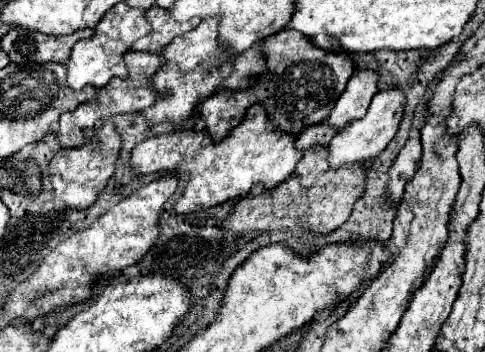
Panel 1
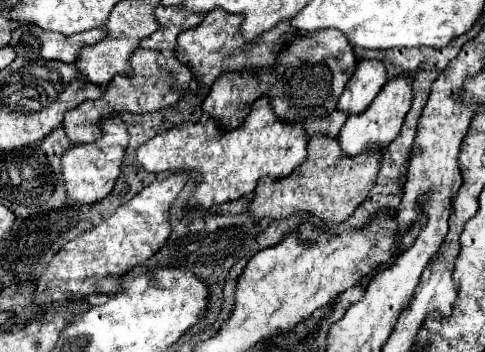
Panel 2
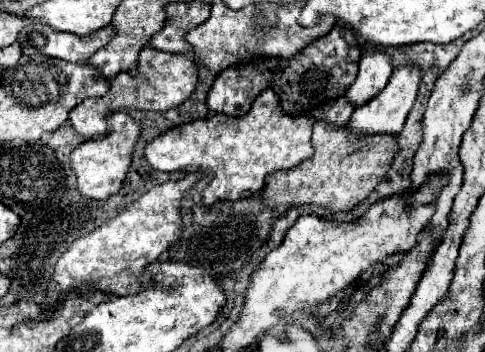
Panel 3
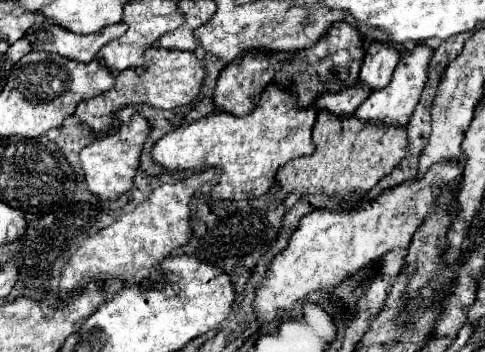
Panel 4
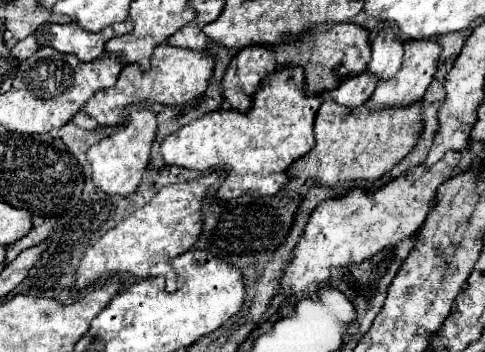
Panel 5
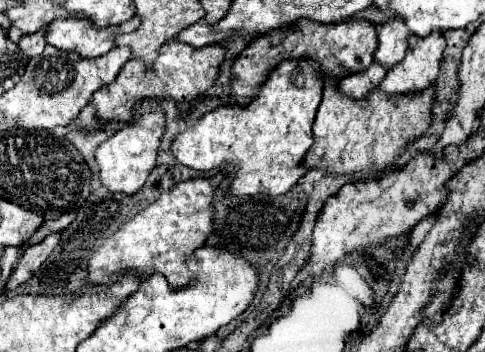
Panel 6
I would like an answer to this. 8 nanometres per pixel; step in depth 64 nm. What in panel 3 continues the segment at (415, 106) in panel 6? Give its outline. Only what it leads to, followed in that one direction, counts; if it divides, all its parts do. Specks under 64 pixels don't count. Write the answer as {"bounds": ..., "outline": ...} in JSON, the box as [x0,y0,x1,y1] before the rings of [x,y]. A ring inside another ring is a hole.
{"bounds":[260,122,396,212],"outline":[[[316,122],[312,134],[314,156],[304,160],[286,172],[276,172],[266,178],[266,188],[260,192],[260,198],[266,206],[300,206],[300,204],[318,204],[326,210],[342,210],[348,212],[358,206],[368,194],[376,188],[382,176],[388,172],[392,156],[396,154],[396,138],[394,136],[368,136],[358,144],[350,144],[346,140],[348,130],[330,128],[328,124]]]}

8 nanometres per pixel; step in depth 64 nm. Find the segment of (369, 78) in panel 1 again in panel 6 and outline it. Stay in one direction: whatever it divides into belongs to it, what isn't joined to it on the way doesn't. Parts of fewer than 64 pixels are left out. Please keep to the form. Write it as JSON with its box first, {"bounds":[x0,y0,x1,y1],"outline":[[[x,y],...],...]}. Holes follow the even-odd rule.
{"bounds":[374,18,408,70],"outline":[[[398,18],[386,22],[378,34],[378,50],[374,52],[374,62],[382,64],[386,70],[392,70],[406,54],[406,40],[408,28]]]}

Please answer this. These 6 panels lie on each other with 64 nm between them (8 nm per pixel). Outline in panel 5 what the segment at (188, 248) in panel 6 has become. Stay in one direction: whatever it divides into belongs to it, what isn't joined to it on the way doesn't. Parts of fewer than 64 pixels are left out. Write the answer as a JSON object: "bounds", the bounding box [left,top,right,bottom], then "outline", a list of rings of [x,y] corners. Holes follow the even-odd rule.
{"bounds":[76,174,216,290],"outline":[[[210,174],[182,184],[164,186],[144,208],[132,212],[128,218],[116,224],[116,228],[110,228],[100,240],[96,240],[96,244],[86,248],[84,258],[76,270],[76,288],[86,288],[106,274],[130,274],[132,278],[143,279],[163,276],[166,290],[176,290],[176,274],[172,272],[170,260],[188,252],[198,240],[202,230],[202,198],[214,180],[216,176]]]}

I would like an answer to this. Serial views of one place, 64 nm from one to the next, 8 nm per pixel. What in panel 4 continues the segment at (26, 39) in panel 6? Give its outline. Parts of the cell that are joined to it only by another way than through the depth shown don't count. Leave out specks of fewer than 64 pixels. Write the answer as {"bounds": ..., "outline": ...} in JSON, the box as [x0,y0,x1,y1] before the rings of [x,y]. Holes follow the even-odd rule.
{"bounds":[4,40,30,64],"outline":[[[18,40],[18,42],[14,42],[8,50],[6,50],[6,54],[4,54],[4,58],[8,60],[8,62],[12,62],[12,64],[16,64],[24,54],[28,54],[30,52],[30,44],[28,44],[28,40]]]}

